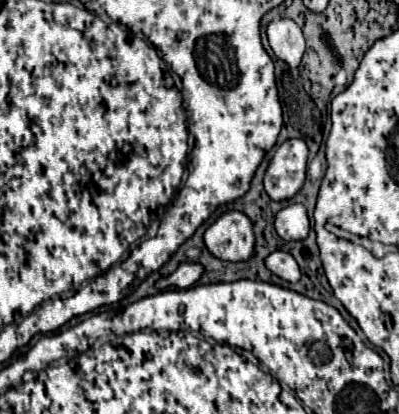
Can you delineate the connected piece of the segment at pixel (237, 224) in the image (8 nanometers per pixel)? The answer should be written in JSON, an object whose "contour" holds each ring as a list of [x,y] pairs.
{"contour":[[[237,211],[223,213],[205,231],[205,245],[223,261],[249,261],[255,255],[255,237],[249,217]]]}

